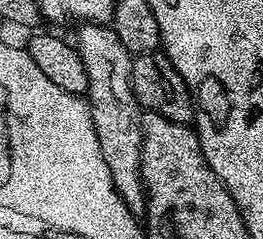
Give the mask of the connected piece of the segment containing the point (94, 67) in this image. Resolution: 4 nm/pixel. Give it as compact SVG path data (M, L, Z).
M83 24L78 27L79 39L73 45L85 64L85 76L89 76L86 100L93 116L93 128L97 132L97 144L101 144L101 156L111 171L131 169L138 171L141 160L143 124L141 107L131 83L133 55L117 40L117 32L107 24Z

